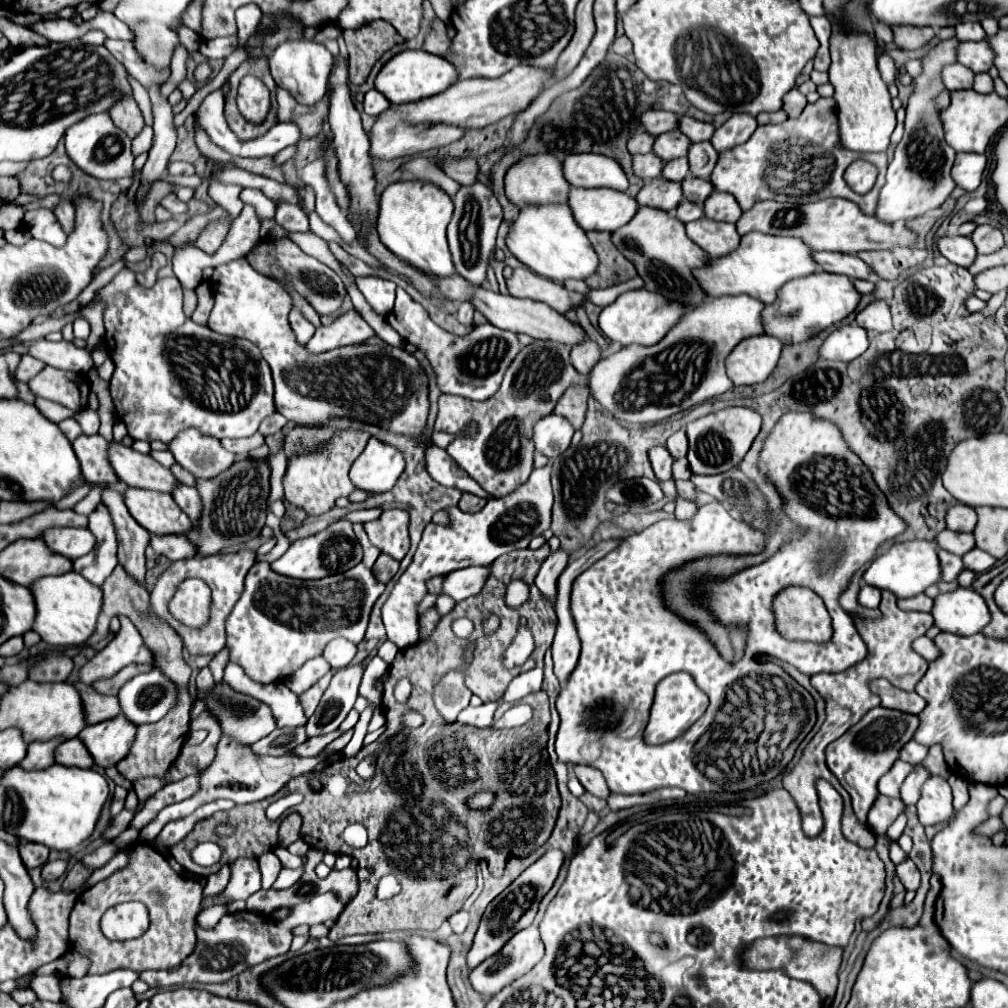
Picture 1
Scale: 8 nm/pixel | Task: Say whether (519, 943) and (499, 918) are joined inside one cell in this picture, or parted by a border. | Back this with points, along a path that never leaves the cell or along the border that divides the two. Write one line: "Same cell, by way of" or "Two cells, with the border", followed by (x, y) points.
Two cells, with the border (471, 971), (476, 969), (476, 966), (479, 966), (486, 958), (496, 955), (514, 934), (530, 926)

